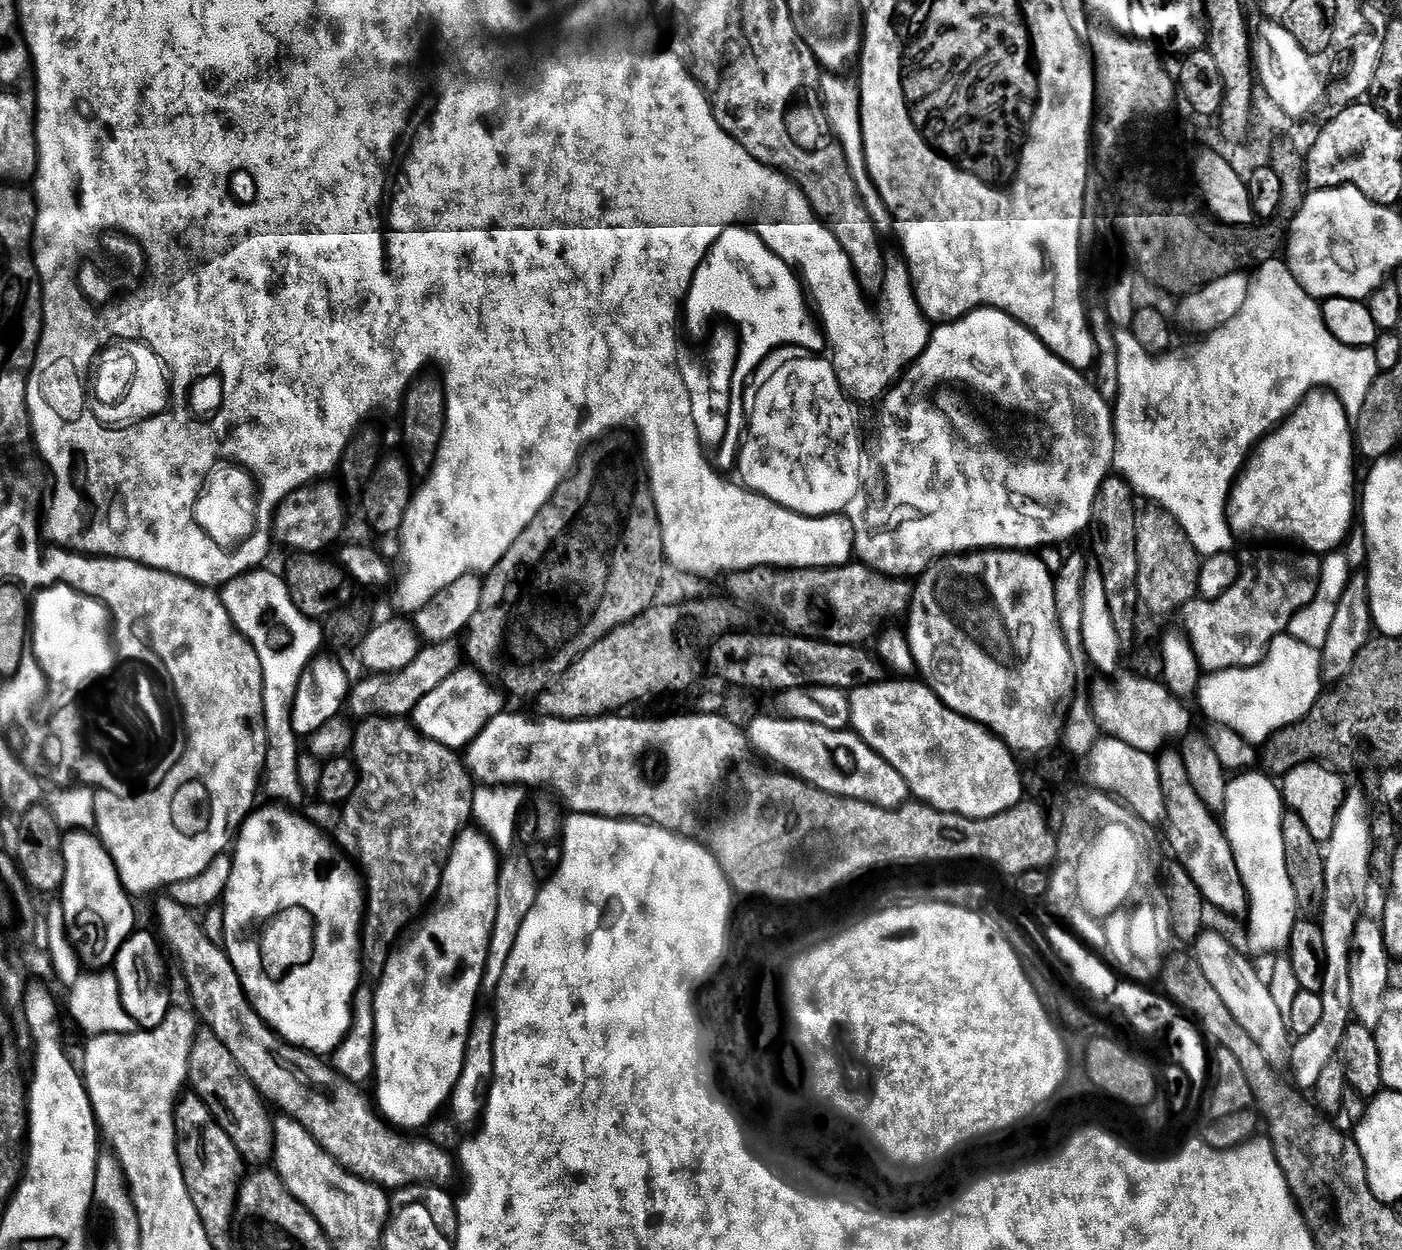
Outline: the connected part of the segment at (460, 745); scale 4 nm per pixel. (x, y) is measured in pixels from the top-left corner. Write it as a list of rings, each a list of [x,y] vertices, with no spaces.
[[[472,668],[460,669],[447,680],[444,688],[434,703],[431,700],[416,708],[412,717],[413,723],[424,736],[428,736],[440,745],[453,750],[467,749],[468,745],[472,744],[479,734],[485,731],[490,721],[503,715],[506,708],[504,705],[505,695],[484,674]]]

